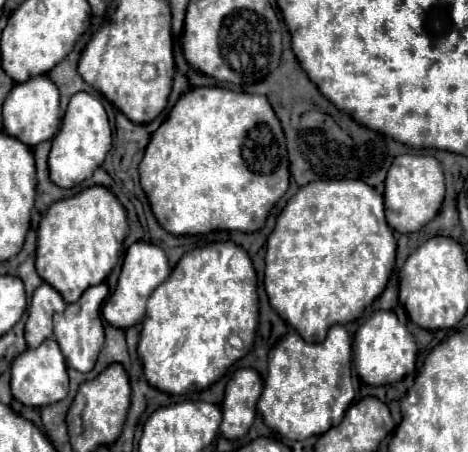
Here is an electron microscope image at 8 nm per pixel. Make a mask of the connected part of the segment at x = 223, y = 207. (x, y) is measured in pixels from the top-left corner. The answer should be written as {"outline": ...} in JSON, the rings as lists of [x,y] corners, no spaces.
{"outline":[[[195,87],[179,97],[167,121],[151,135],[151,143],[139,163],[141,187],[149,203],[153,191],[153,215],[171,235],[205,235],[217,229],[253,233],[265,225],[271,207],[289,187],[289,161],[281,159],[283,145],[285,135],[265,95],[235,93],[221,87]]]}

